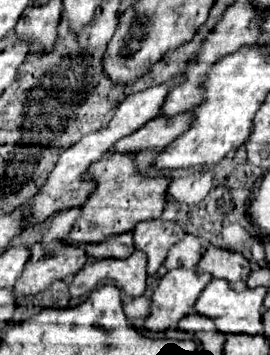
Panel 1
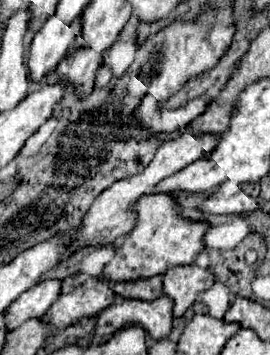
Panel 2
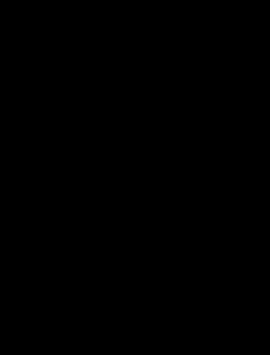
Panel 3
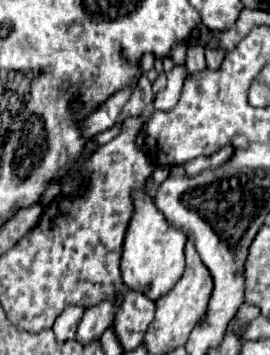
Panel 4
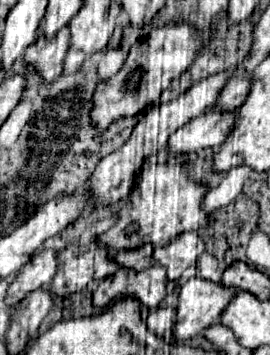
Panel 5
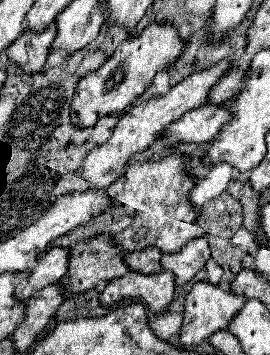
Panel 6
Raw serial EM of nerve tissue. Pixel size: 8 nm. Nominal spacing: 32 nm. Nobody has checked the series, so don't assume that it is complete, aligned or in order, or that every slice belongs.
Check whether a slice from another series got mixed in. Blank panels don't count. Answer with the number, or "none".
4

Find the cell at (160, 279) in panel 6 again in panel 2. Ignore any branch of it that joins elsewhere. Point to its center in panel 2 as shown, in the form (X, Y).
(155, 318)

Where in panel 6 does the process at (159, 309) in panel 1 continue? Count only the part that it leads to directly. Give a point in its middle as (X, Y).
(208, 309)

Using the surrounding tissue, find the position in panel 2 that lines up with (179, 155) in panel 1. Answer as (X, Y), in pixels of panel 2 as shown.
(213, 205)

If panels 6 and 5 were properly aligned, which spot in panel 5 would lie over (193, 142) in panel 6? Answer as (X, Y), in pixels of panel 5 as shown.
(209, 143)

